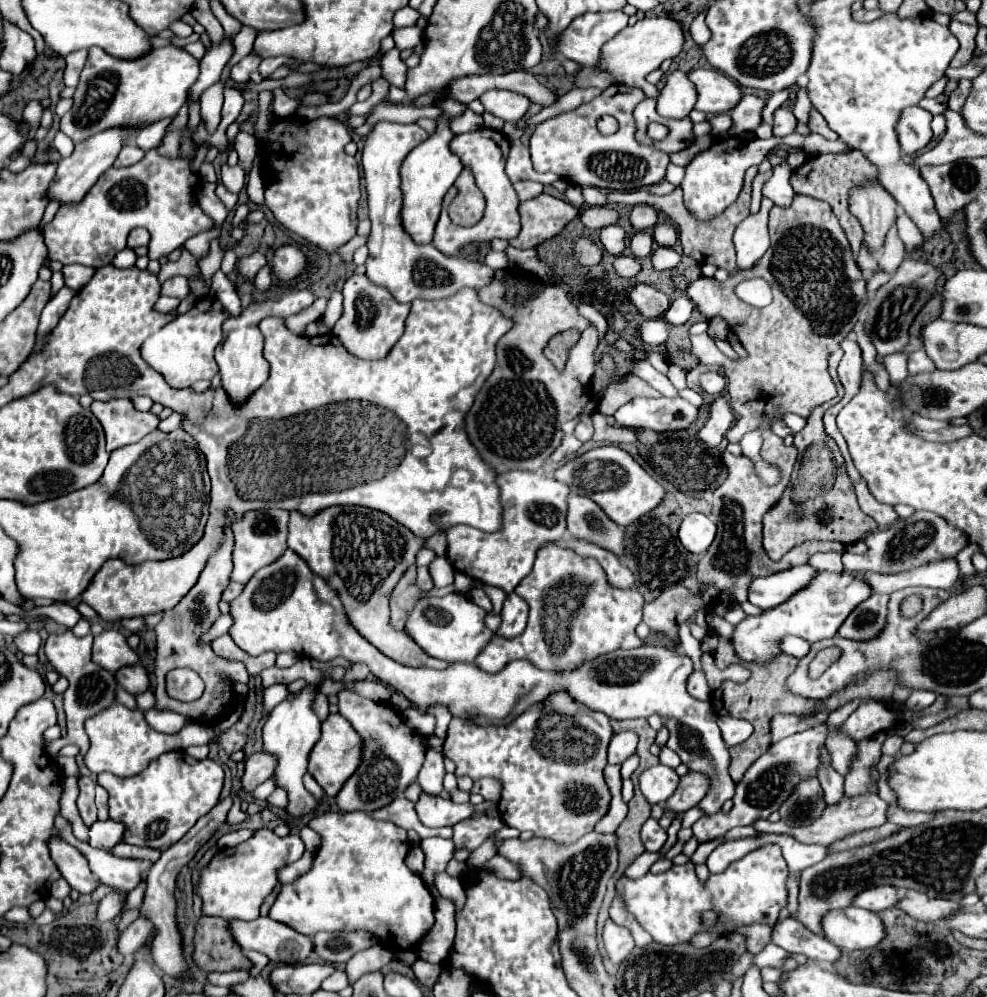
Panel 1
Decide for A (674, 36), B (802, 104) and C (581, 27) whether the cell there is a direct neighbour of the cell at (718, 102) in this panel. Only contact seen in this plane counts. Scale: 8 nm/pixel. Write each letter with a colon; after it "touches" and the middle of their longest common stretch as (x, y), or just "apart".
A: apart
B: apart
C: apart

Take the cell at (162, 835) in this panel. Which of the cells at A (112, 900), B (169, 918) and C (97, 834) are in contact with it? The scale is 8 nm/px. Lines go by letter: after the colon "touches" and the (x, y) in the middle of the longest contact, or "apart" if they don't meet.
A: apart
B: touches (192, 826)
C: touches (123, 826)

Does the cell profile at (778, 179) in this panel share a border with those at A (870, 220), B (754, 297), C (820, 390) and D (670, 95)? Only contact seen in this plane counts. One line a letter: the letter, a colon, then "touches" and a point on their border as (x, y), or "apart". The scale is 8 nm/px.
A: apart
B: apart
C: touches (788, 206)
D: apart

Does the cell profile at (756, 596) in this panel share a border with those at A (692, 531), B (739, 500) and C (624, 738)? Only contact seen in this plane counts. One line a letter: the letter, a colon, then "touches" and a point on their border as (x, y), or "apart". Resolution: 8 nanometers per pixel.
A: apart
B: touches (771, 573)
C: apart

